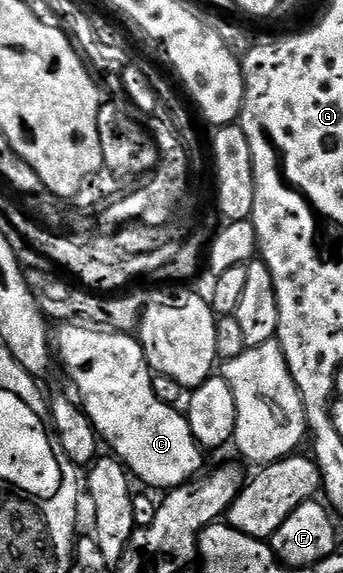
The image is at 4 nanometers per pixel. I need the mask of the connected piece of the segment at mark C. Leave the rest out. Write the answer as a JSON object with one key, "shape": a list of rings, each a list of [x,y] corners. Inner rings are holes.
{"shape":[[[64,322],[59,325],[60,333],[55,333],[54,336],[54,348],[58,353],[58,360],[64,363],[64,368],[68,371],[68,376],[72,379],[72,384],[74,387],[80,391],[80,396],[78,395],[79,403],[82,405],[85,414],[90,418],[90,422],[96,428],[96,435],[100,437],[101,441],[105,445],[108,444],[112,447],[111,455],[115,459],[119,460],[121,464],[124,465],[125,469],[133,477],[136,476],[144,484],[149,484],[152,488],[164,488],[163,490],[171,490],[177,488],[179,484],[185,484],[187,480],[196,480],[197,477],[205,471],[204,468],[204,456],[206,456],[205,449],[200,447],[200,443],[194,438],[194,434],[190,430],[188,425],[188,417],[179,407],[163,404],[163,402],[158,398],[158,394],[154,394],[154,386],[152,385],[153,371],[148,367],[146,358],[144,357],[144,351],[140,345],[139,339],[135,335],[126,332],[117,332],[115,330],[101,330],[96,326],[85,326],[80,322]]]}

